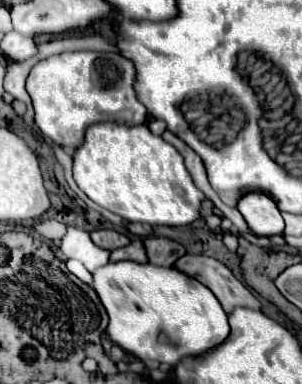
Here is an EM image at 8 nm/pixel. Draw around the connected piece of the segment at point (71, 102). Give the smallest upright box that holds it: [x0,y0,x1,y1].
[26,51,148,149]

